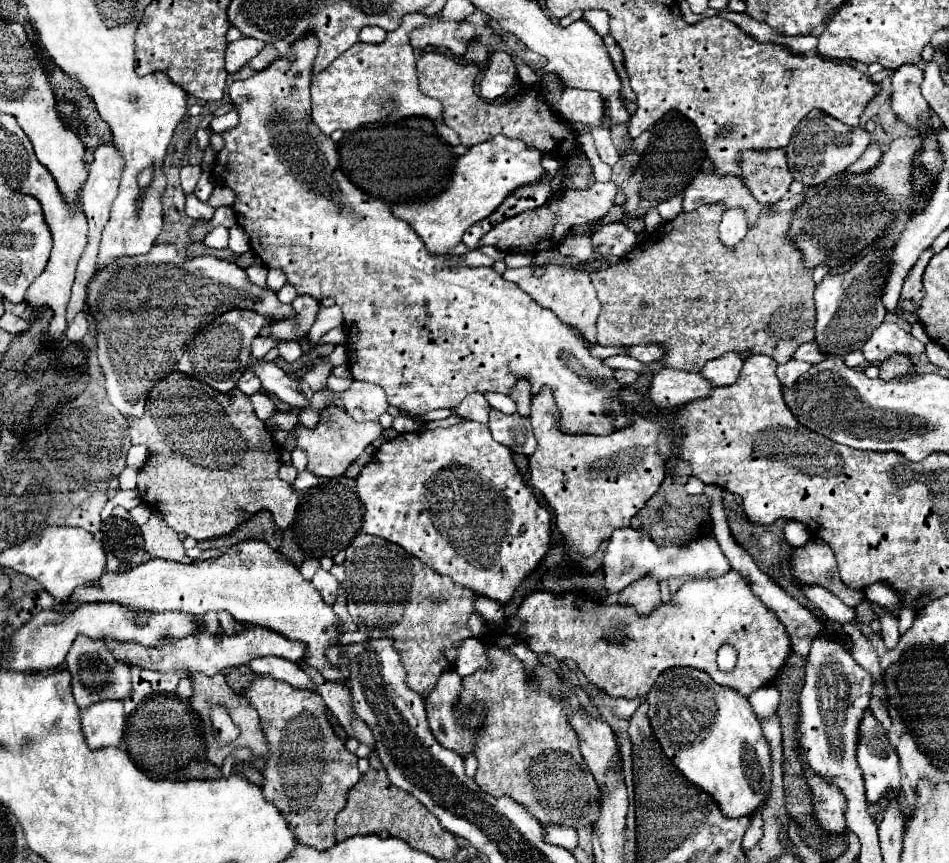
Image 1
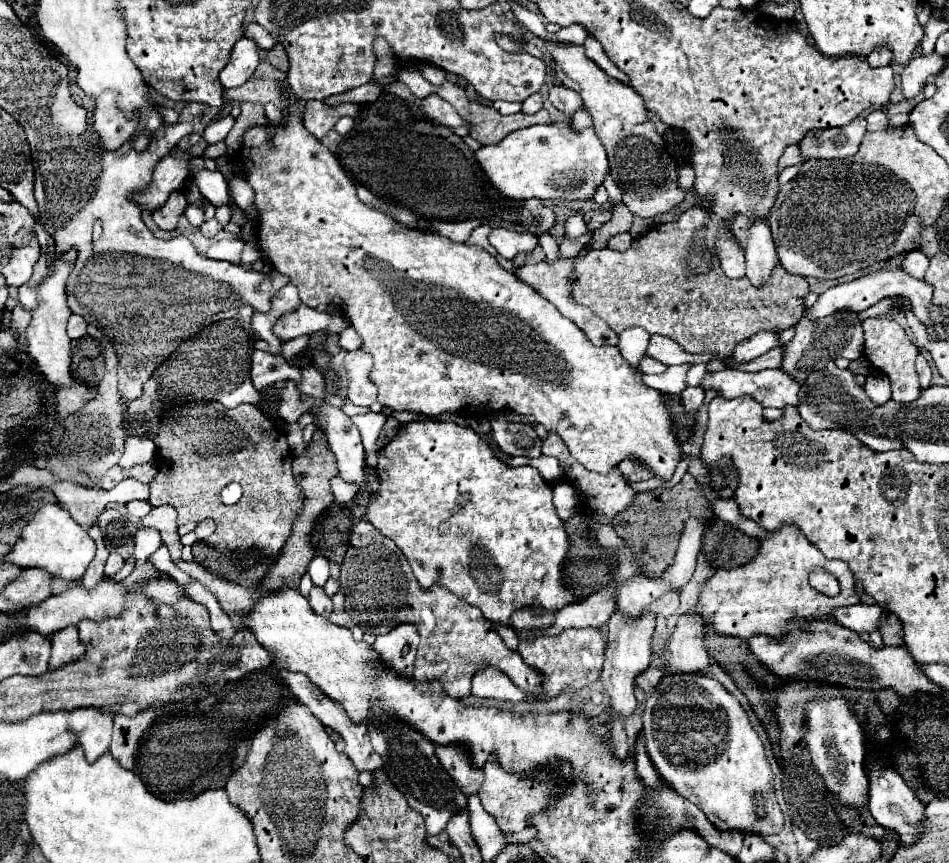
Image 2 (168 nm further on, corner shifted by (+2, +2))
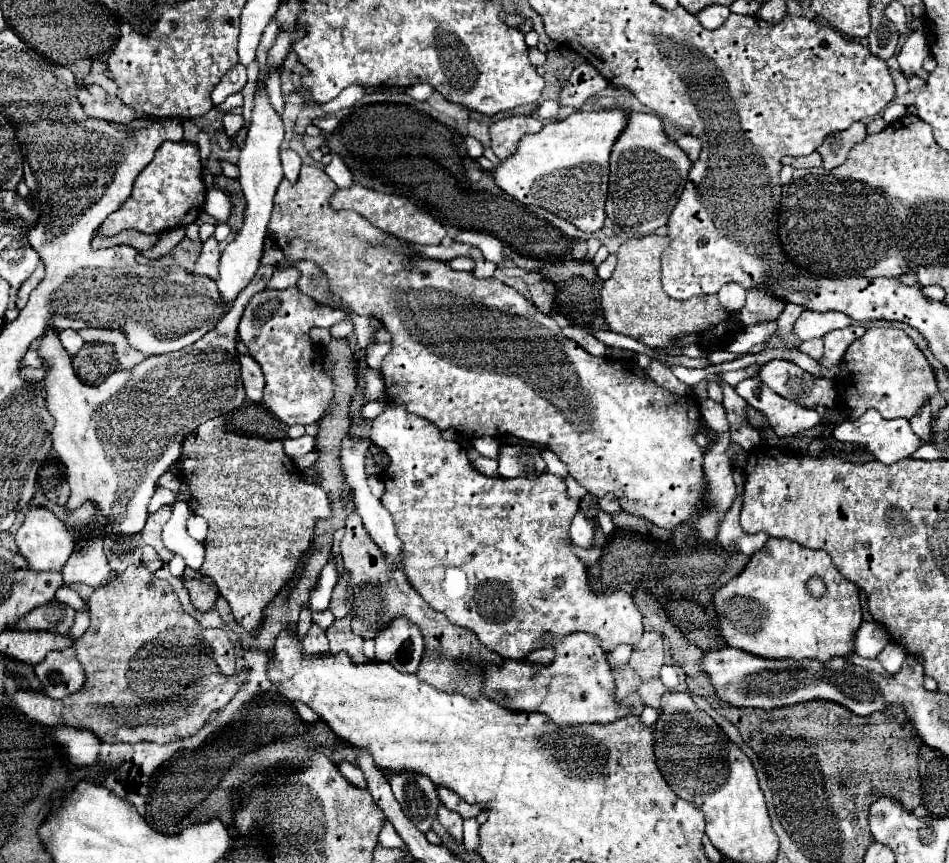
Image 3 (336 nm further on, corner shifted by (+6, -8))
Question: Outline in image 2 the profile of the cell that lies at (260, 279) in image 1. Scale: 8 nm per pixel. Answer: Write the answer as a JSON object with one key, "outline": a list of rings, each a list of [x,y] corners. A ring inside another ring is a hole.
{"outline":[[[218,240],[206,250],[206,256],[238,264],[238,252],[242,252],[242,246],[244,246],[242,240]]]}

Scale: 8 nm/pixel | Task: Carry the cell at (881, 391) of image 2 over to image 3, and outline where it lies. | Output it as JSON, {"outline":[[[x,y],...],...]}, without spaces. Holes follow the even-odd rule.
{"outline":[[[866,410],[858,420],[848,420],[842,422],[834,430],[834,438],[840,442],[850,442],[850,444],[862,444],[878,462],[882,464],[894,464],[902,458],[908,458],[918,446],[920,438],[912,432],[910,422],[906,418],[896,418],[893,420],[884,420],[878,410]]]}

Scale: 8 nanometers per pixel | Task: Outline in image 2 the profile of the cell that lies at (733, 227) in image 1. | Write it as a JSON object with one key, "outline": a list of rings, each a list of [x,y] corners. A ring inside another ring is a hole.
{"outline":[[[720,238],[718,250],[720,250],[720,264],[724,274],[728,278],[742,278],[746,272],[746,264],[744,264],[744,252],[740,250],[740,246],[728,238]]]}

